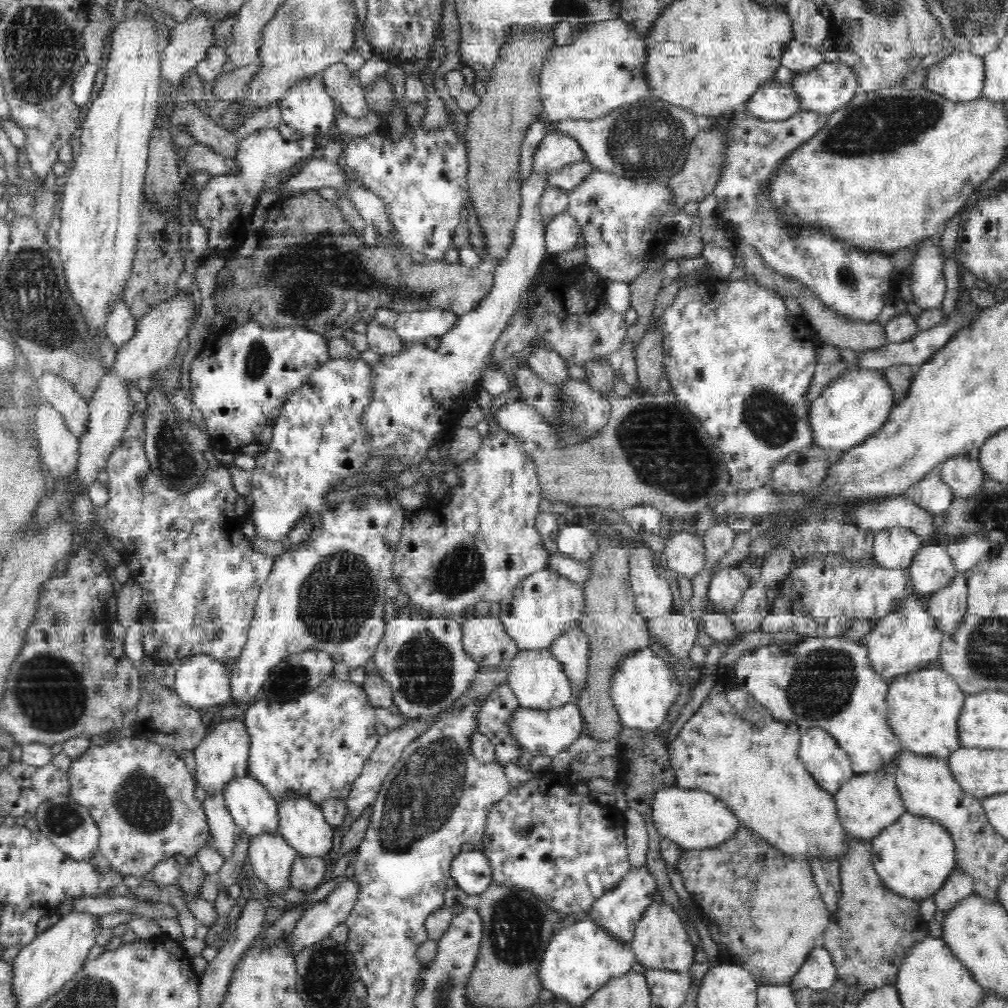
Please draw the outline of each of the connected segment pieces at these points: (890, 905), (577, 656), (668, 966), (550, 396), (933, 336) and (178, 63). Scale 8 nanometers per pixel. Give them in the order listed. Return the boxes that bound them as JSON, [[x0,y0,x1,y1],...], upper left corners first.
[[820,838,928,992],[548,627,590,703],[630,902,696,972],[508,358,612,449],[860,311,965,368],[162,8,220,84]]

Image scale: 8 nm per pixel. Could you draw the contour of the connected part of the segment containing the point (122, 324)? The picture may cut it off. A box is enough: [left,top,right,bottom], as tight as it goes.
[101,291,139,355]

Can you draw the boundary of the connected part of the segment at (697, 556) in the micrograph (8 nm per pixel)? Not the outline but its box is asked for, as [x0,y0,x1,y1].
[666,531,705,579]

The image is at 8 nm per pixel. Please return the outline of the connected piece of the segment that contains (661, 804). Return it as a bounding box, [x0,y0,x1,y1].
[653,786,744,849]

